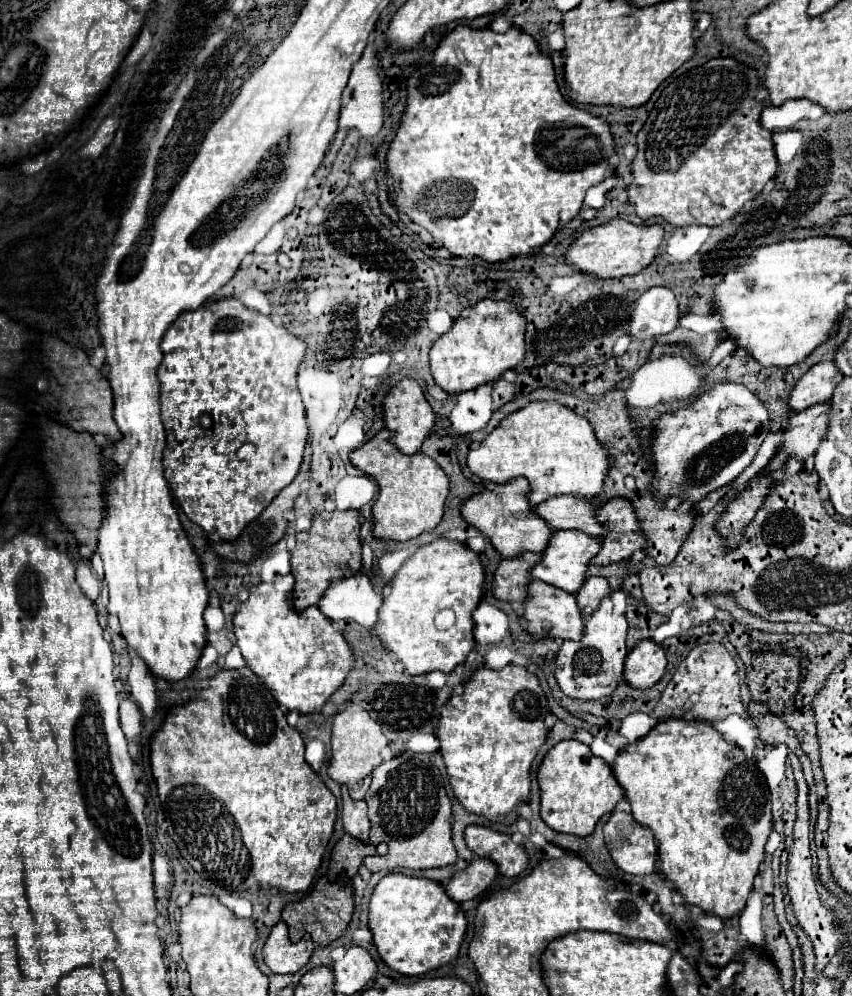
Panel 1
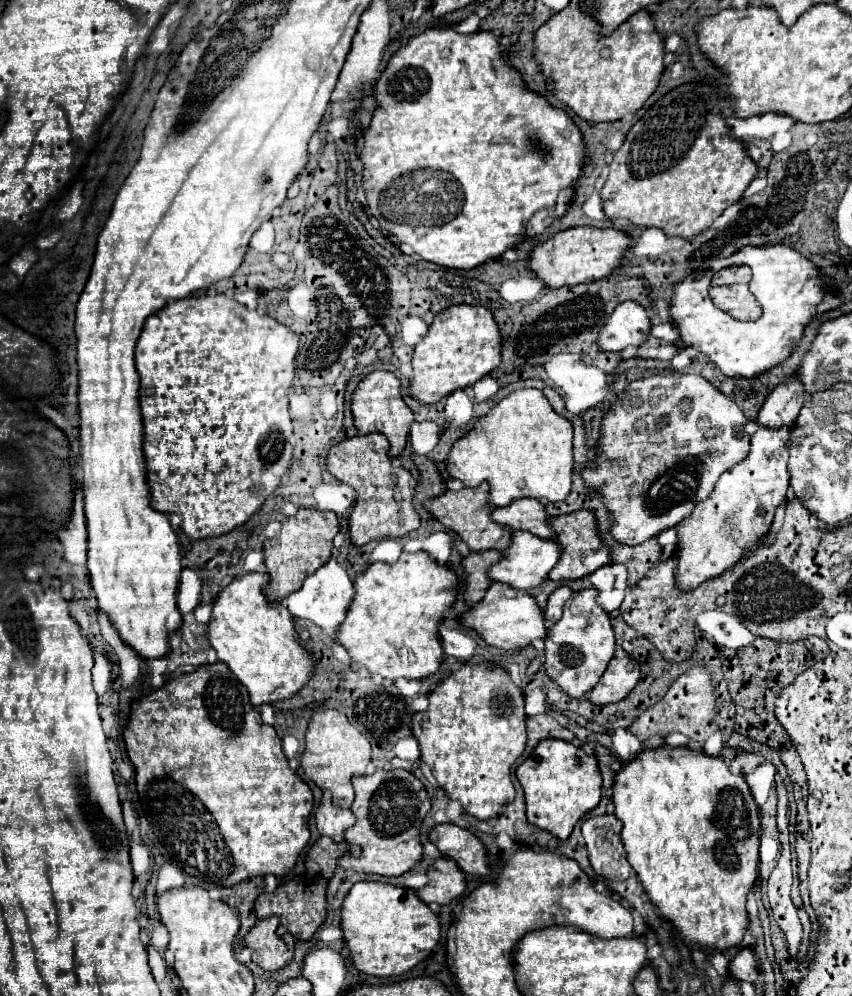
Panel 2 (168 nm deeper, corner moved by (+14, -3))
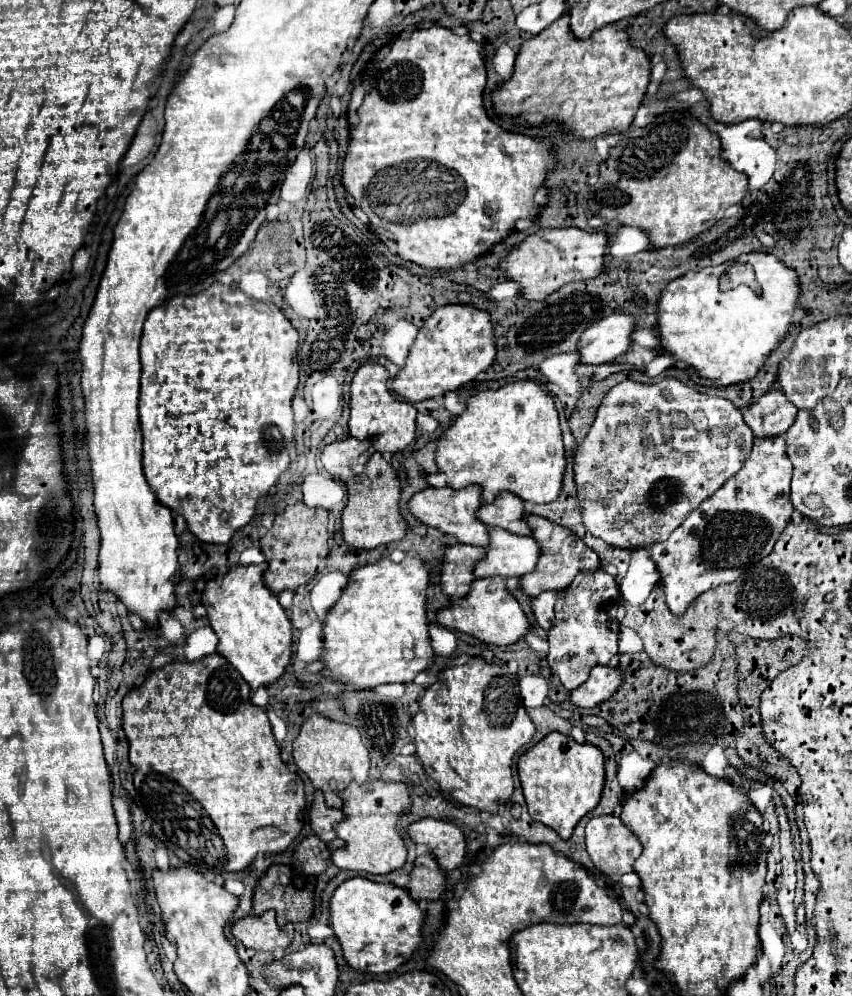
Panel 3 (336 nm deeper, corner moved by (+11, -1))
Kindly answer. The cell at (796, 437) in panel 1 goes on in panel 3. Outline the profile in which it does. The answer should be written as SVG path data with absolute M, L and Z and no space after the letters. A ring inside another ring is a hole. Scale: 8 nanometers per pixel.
M785 436L755 438L753 450L743 468L725 482L711 498L691 512L667 542L649 548L661 574L665 602L675 616L685 614L687 606L703 592L735 582L751 564L773 552L775 542L791 520L789 500L791 460L785 452Z

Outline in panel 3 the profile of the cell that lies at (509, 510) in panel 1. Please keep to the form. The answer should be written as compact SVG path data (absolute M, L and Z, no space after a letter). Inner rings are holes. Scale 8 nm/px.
M475 484L465 486L461 490L455 490L455 488L449 488L449 486L445 486L445 488L425 488L425 490L411 496L407 508L425 526L439 528L443 534L455 536L461 544L471 544L471 546L483 546L485 548L489 544L487 526L475 518L475 512L481 506L479 496L481 496L481 488L475 486Z

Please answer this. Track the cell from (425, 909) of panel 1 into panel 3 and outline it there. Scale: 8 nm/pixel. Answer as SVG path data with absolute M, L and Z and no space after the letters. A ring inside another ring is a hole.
M349 878L337 886L329 900L329 926L343 948L347 964L361 972L383 974L399 968L421 944L423 912L405 888L379 884L365 878Z

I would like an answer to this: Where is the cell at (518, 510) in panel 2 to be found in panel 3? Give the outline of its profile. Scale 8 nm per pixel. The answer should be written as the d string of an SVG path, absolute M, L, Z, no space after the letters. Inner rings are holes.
M511 492L497 494L495 502L483 504L475 516L487 526L499 526L521 536L531 534L531 528L523 520L523 500L515 498Z

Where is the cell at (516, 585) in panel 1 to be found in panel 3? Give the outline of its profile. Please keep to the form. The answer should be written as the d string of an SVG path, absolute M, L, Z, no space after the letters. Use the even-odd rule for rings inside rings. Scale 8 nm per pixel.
M455 544L447 546L441 556L441 588L449 598L463 598L469 582L475 580L473 566L483 558L485 548Z

